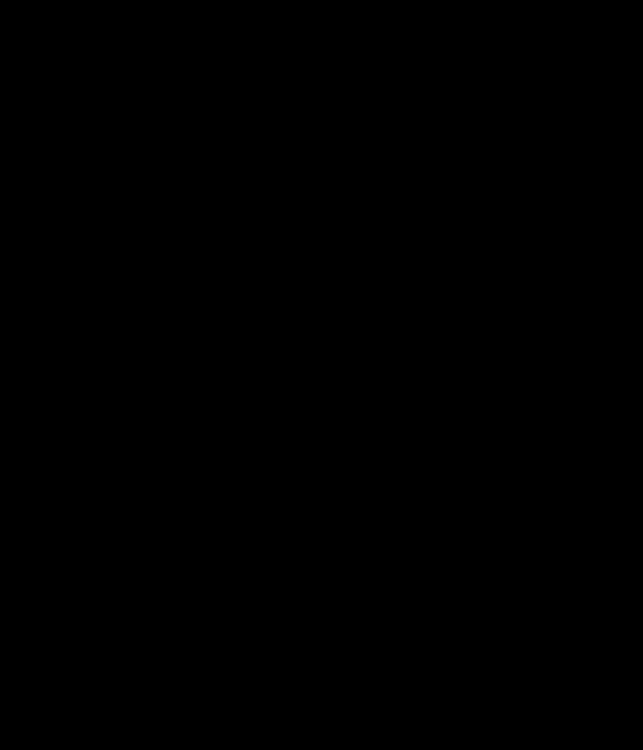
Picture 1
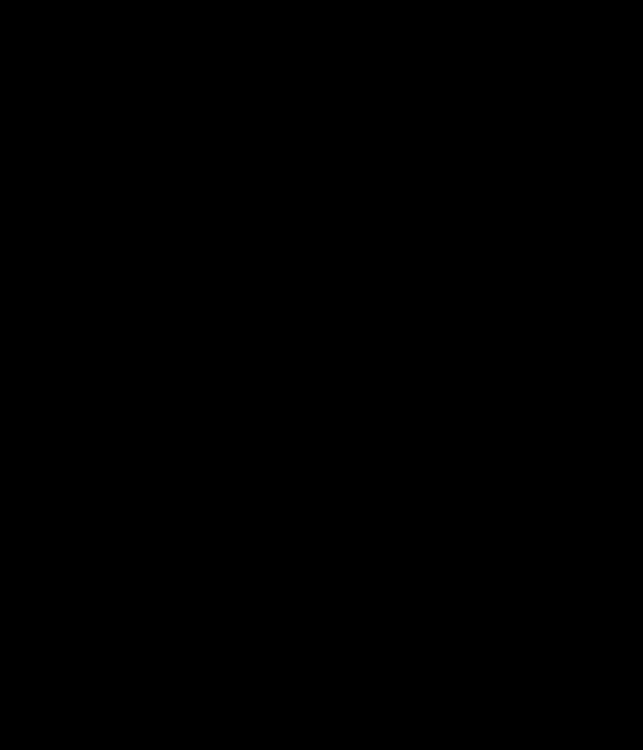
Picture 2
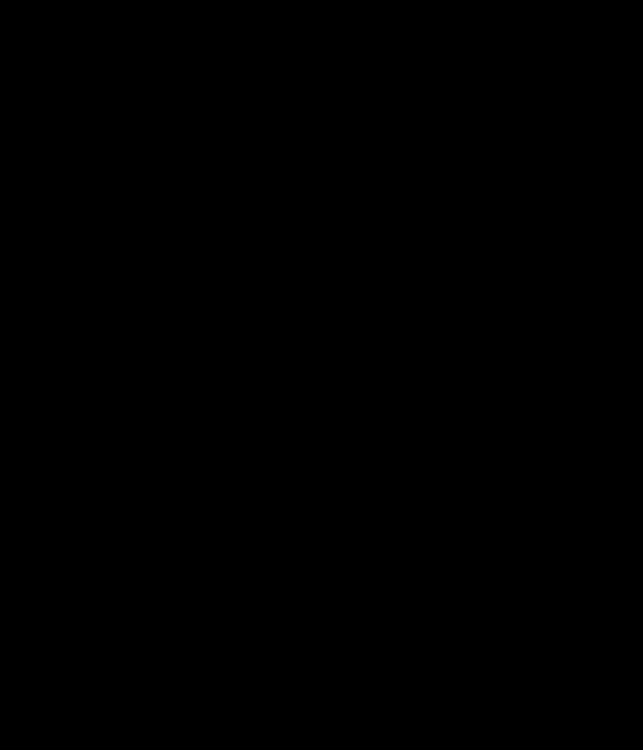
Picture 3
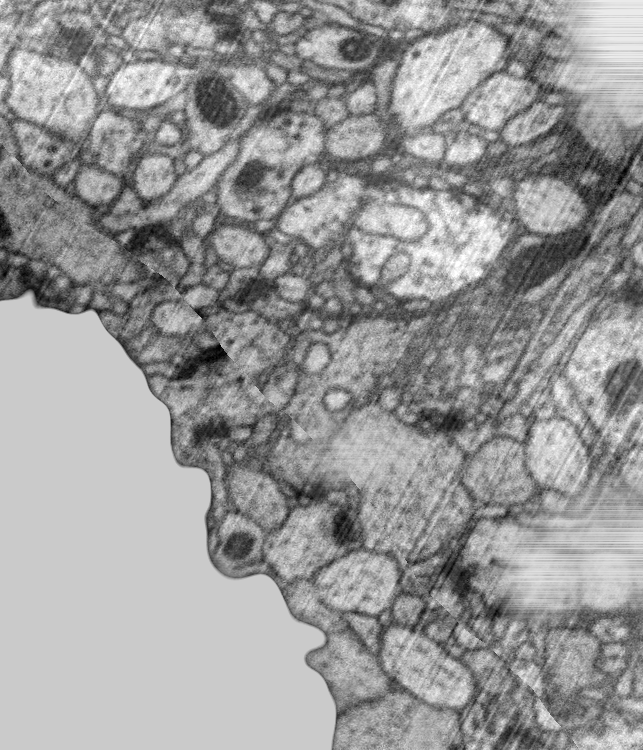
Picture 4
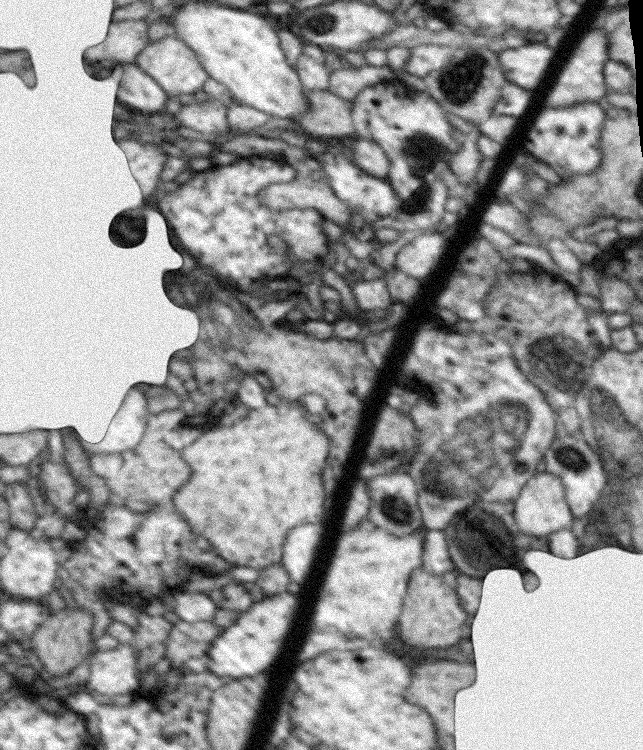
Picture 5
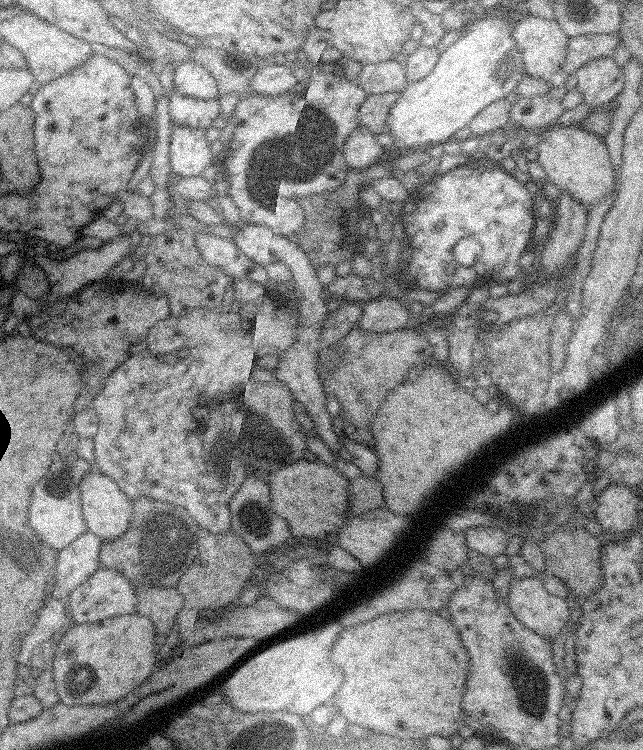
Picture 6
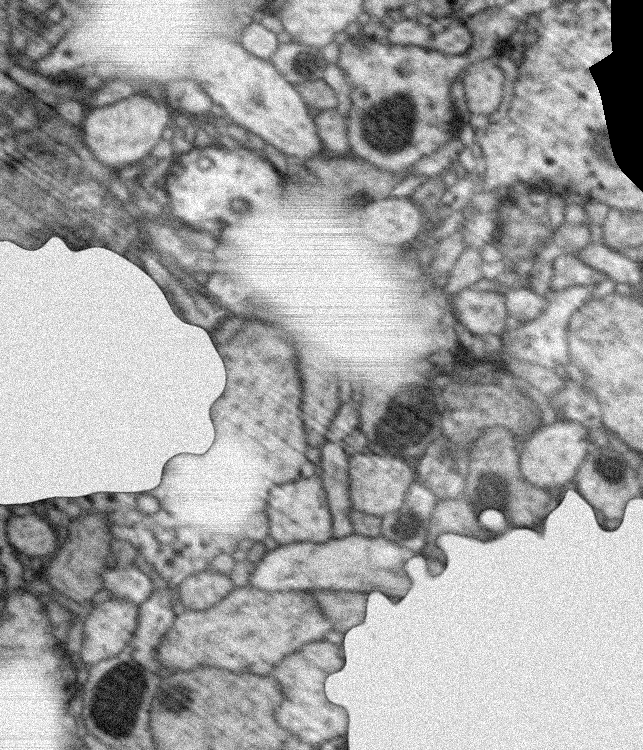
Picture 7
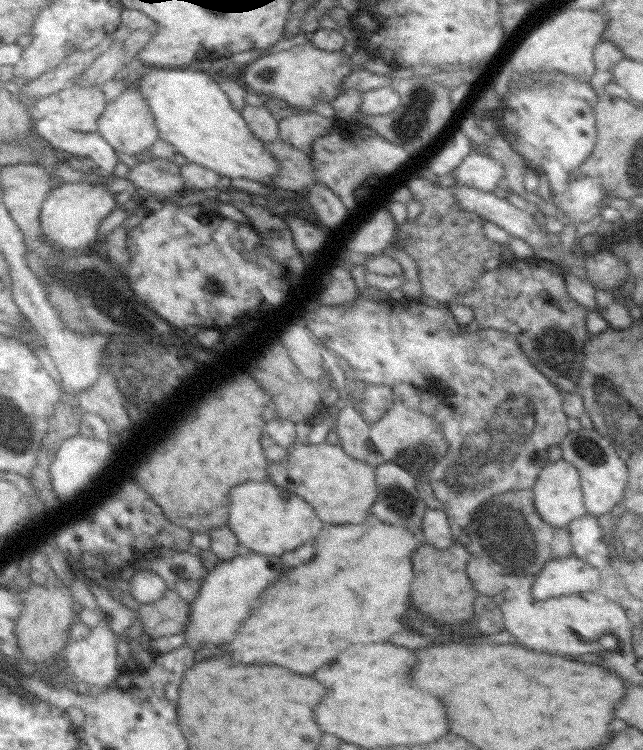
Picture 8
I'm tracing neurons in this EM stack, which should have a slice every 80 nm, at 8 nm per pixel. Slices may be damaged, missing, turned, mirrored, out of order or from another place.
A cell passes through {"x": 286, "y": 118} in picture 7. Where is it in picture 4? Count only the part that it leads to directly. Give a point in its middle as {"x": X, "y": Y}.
{"x": 438, "y": 72}

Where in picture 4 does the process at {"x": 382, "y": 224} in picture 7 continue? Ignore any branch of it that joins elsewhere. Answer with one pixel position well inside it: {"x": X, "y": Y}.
{"x": 234, "y": 246}

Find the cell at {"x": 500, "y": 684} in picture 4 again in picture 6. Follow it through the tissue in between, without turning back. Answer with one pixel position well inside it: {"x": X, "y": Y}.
{"x": 443, "y": 547}

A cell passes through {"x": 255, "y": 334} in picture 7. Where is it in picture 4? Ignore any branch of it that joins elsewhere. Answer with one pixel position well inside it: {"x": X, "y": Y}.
{"x": 404, "y": 485}

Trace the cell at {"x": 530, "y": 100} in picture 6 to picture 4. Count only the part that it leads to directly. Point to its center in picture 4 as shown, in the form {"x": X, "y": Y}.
{"x": 462, "y": 149}

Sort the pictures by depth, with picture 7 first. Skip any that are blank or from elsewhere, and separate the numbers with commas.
7, 6, 8, 5, 4

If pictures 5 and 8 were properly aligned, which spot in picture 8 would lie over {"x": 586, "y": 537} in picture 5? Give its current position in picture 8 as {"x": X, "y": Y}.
{"x": 603, "y": 528}

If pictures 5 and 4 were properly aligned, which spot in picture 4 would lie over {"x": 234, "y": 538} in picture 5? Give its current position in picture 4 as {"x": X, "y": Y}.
{"x": 412, "y": 534}

